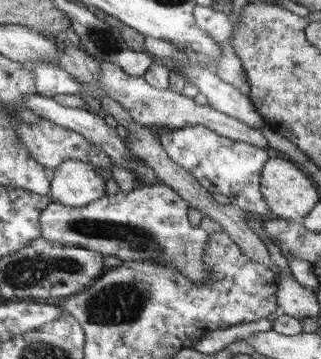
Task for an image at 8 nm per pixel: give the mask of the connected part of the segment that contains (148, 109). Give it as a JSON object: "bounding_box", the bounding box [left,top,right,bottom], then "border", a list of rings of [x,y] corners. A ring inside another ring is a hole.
{"bounding_box":[99,62,270,148],"border":[[[101,62],[101,76],[99,77],[99,88],[103,94],[108,94],[113,100],[120,102],[129,114],[140,124],[155,129],[160,126],[169,128],[183,128],[186,126],[198,124],[208,126],[208,129],[215,130],[216,133],[224,137],[232,138],[234,141],[243,141],[261,148],[270,147],[268,139],[264,133],[239,119],[230,117],[217,109],[214,109],[209,103],[204,105],[196,104],[193,98],[186,97],[180,87],[171,87],[168,89],[158,89],[148,83],[148,80],[142,77],[128,75],[119,65],[112,62]]]}

